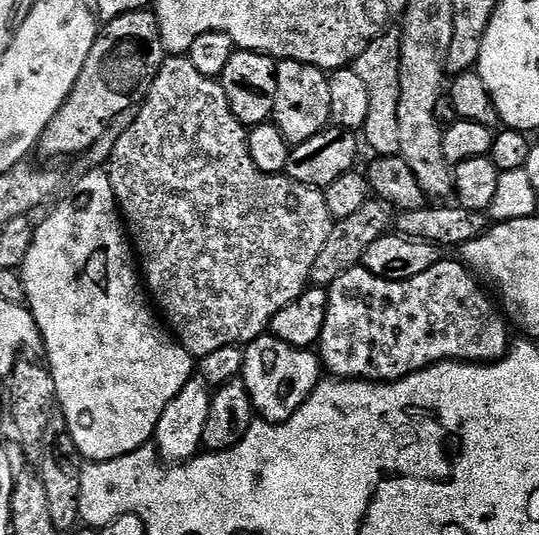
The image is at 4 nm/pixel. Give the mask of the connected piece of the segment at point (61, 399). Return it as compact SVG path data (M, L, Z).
M100 170L82 176L76 183L76 191L77 195L73 199L68 199L61 207L54 208L49 219L44 219L38 223L34 233L34 241L30 245L30 253L26 253L24 263L18 270L20 280L24 282L24 288L28 294L26 306L31 311L40 330L43 350L45 352L48 350L46 363L54 377L56 402L62 412L62 418L68 422L68 434L72 436L72 447L85 460L93 463L105 463L111 459L129 455L131 451L137 451L155 436L158 417L162 417L166 405L170 405L170 401L174 401L178 389L182 389L182 385L186 385L186 381L193 378L194 360L191 353L166 330L165 324L158 318L157 312L150 306L149 300L142 290L142 279L138 274L137 264L134 262L134 251L130 246L130 239L126 234L125 224L122 222L122 216L116 206L114 189L110 185L107 174Z

